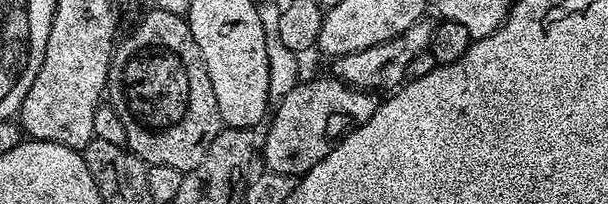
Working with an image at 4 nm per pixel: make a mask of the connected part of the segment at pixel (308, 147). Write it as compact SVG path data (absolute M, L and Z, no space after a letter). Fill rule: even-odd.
M334 77L311 79L308 83L299 81L295 88L274 108L273 114L266 124L266 127L268 126L267 136L261 139L261 159L263 155L264 163L262 166L273 173L303 176L309 169L313 169L313 165L317 165L317 161L324 159L334 149L338 140L353 129L365 125L365 121L369 121L369 117L373 117L373 113L381 102L380 96L375 95L378 94L374 90L348 87L347 84Z

